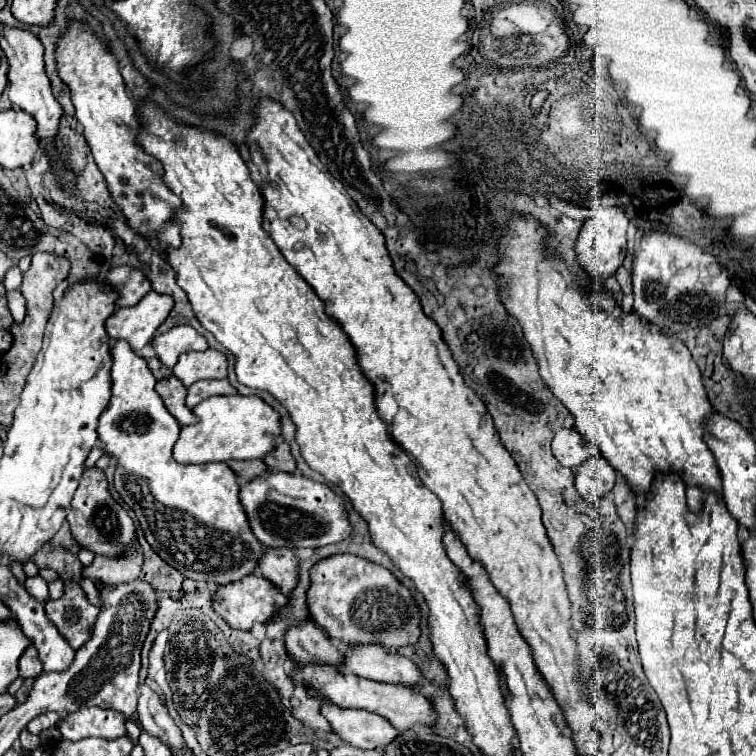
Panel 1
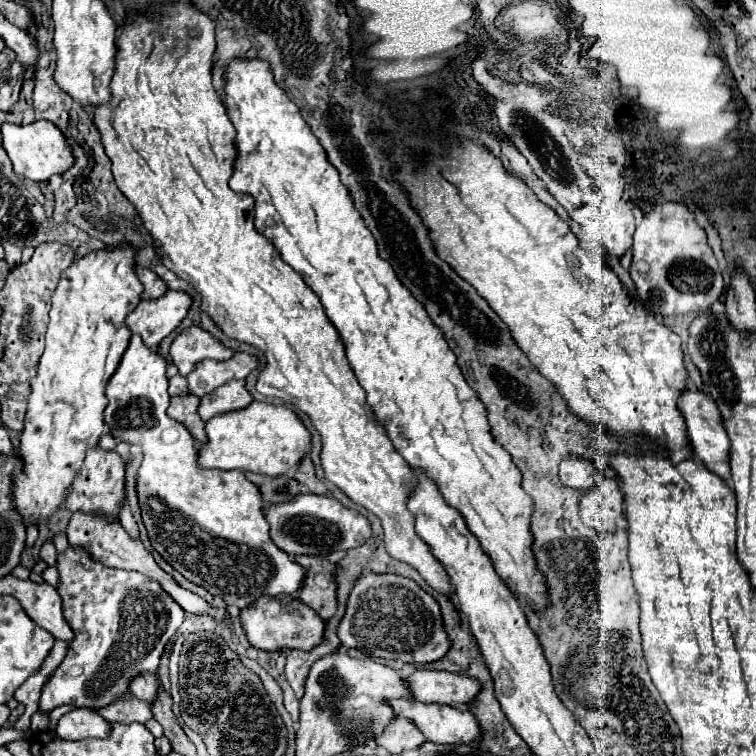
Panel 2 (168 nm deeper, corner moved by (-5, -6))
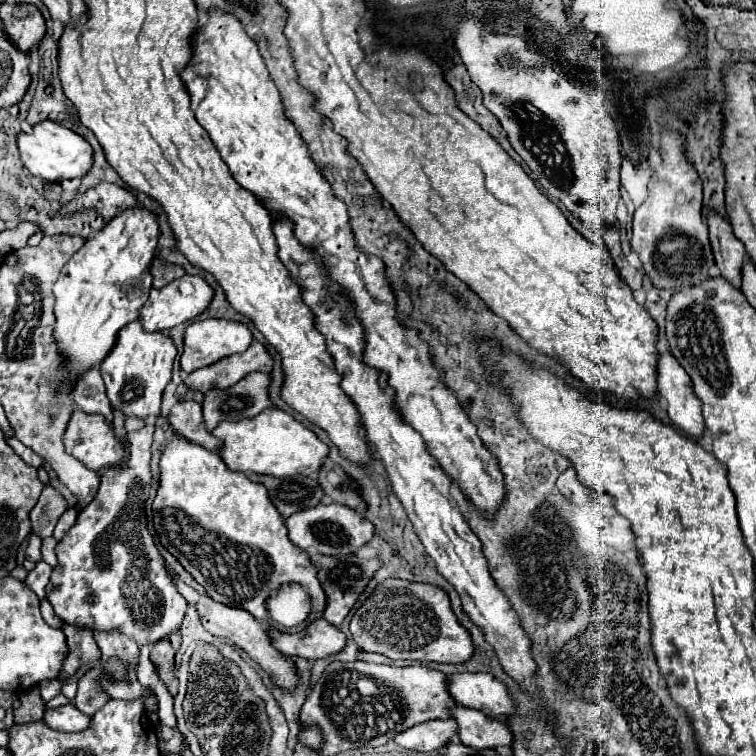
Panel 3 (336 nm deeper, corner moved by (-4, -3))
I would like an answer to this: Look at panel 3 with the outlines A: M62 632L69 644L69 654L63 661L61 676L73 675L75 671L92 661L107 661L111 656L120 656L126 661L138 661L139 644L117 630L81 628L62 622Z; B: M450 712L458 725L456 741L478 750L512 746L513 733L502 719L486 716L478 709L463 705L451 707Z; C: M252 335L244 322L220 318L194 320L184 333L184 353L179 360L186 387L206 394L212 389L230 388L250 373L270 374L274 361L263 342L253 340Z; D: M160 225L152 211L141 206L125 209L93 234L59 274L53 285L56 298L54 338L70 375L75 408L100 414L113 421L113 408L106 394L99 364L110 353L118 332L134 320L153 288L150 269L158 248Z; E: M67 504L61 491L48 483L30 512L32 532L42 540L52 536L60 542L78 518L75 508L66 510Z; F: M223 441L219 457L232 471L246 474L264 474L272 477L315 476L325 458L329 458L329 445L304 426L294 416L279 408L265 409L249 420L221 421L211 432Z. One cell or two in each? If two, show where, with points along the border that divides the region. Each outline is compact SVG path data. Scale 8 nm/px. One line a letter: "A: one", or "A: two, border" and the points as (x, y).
A: two, border (93, 630), (92, 635), (100, 651), (100, 660)
B: one
C: two, border (253, 340), (241, 352), (224, 356), (207, 366), (196, 368), (184, 374)
D: two, border (97, 365), (91, 366), (85, 371), (72, 387)
E: two, border (66, 510), (57, 519), (51, 531), (52, 535)
F: one

